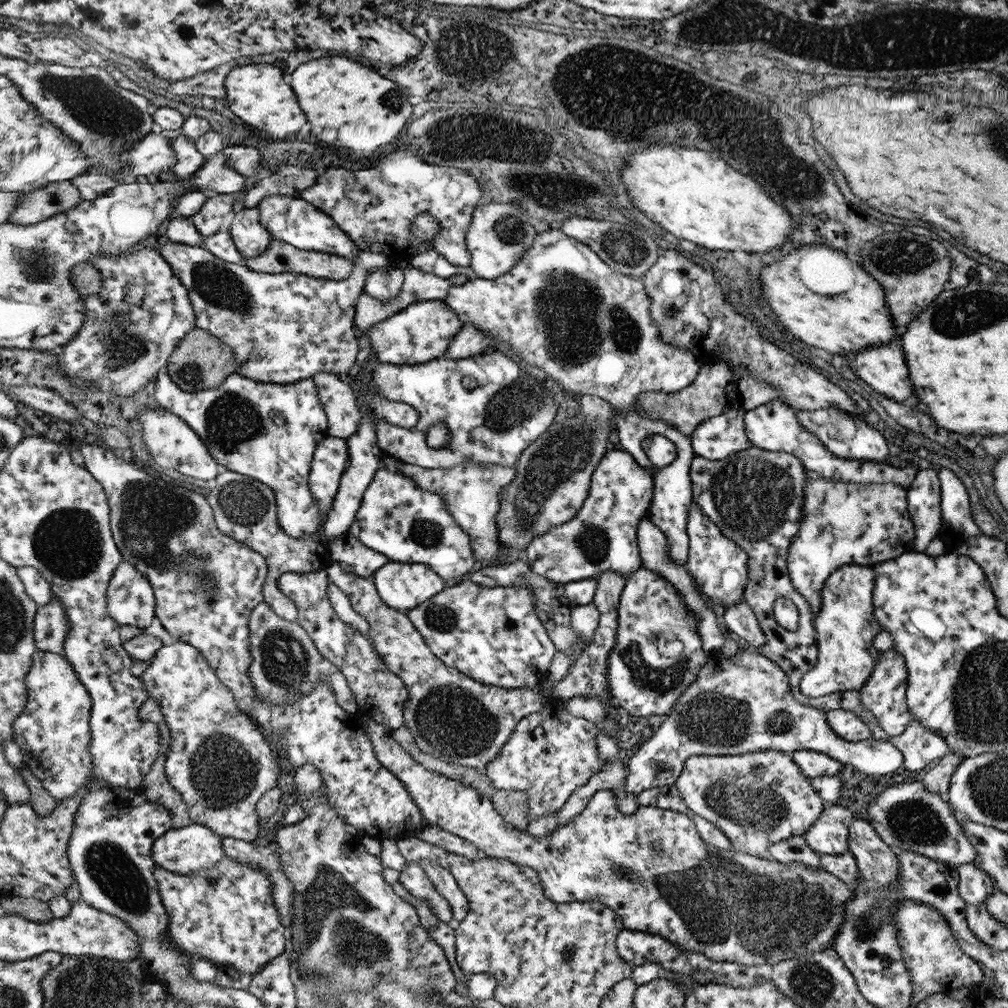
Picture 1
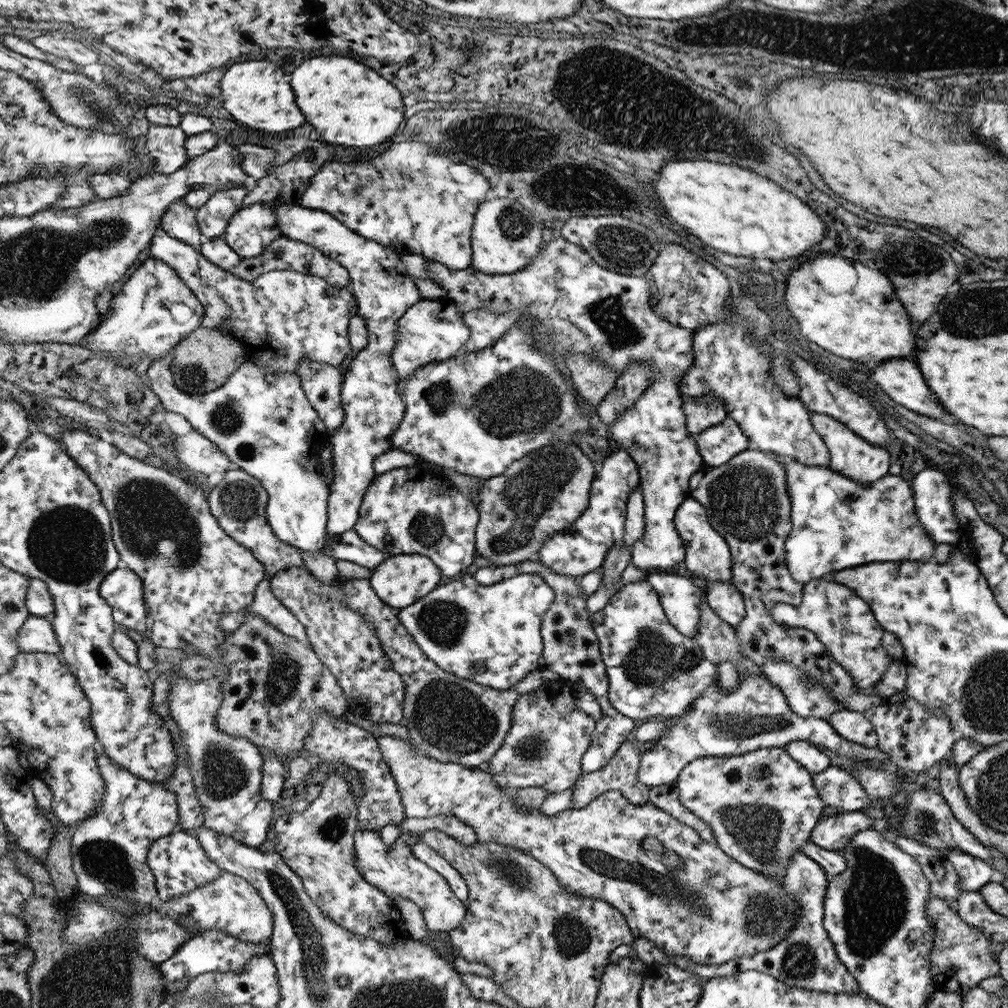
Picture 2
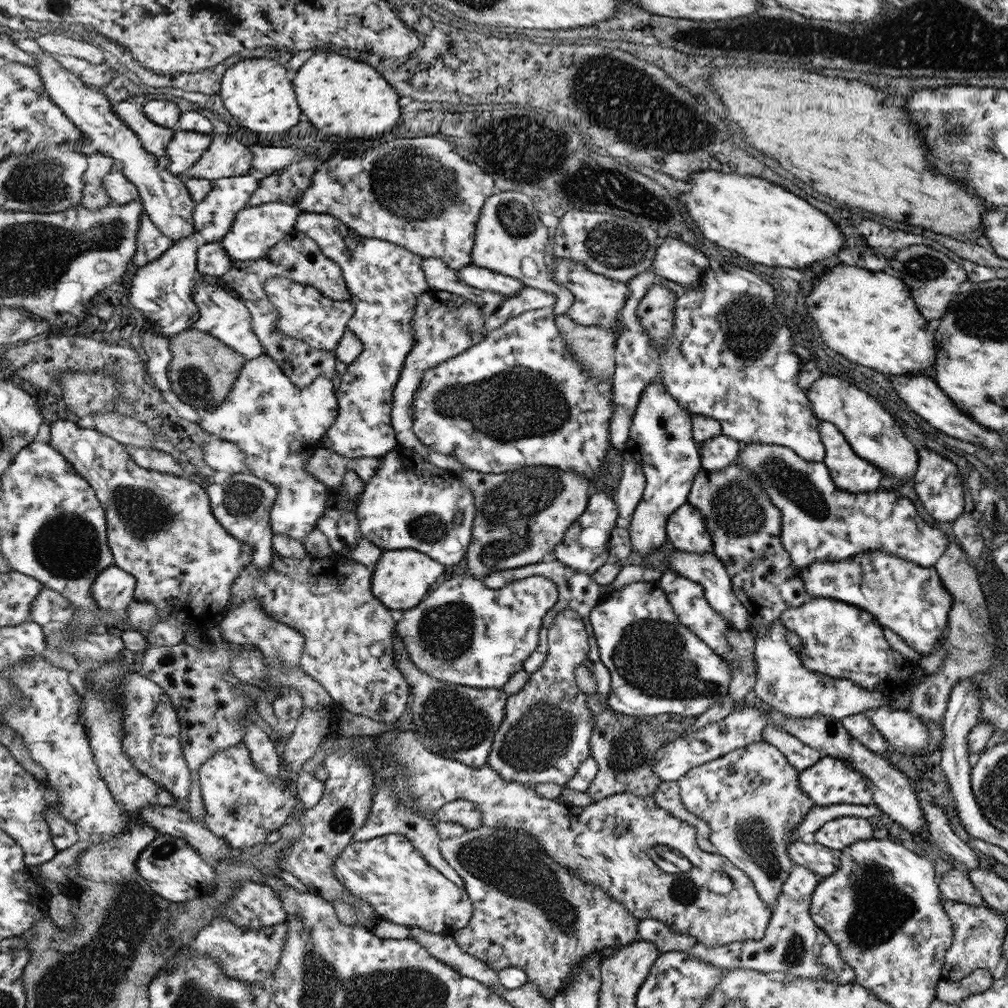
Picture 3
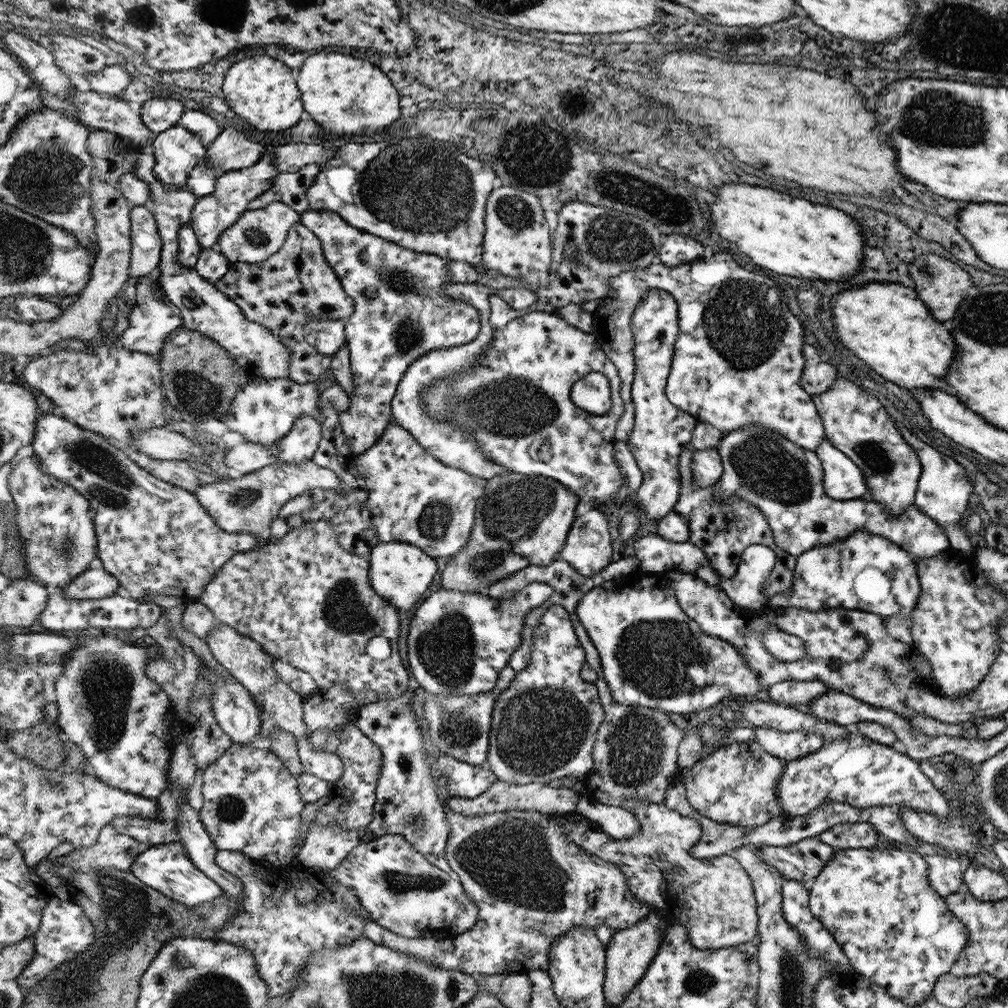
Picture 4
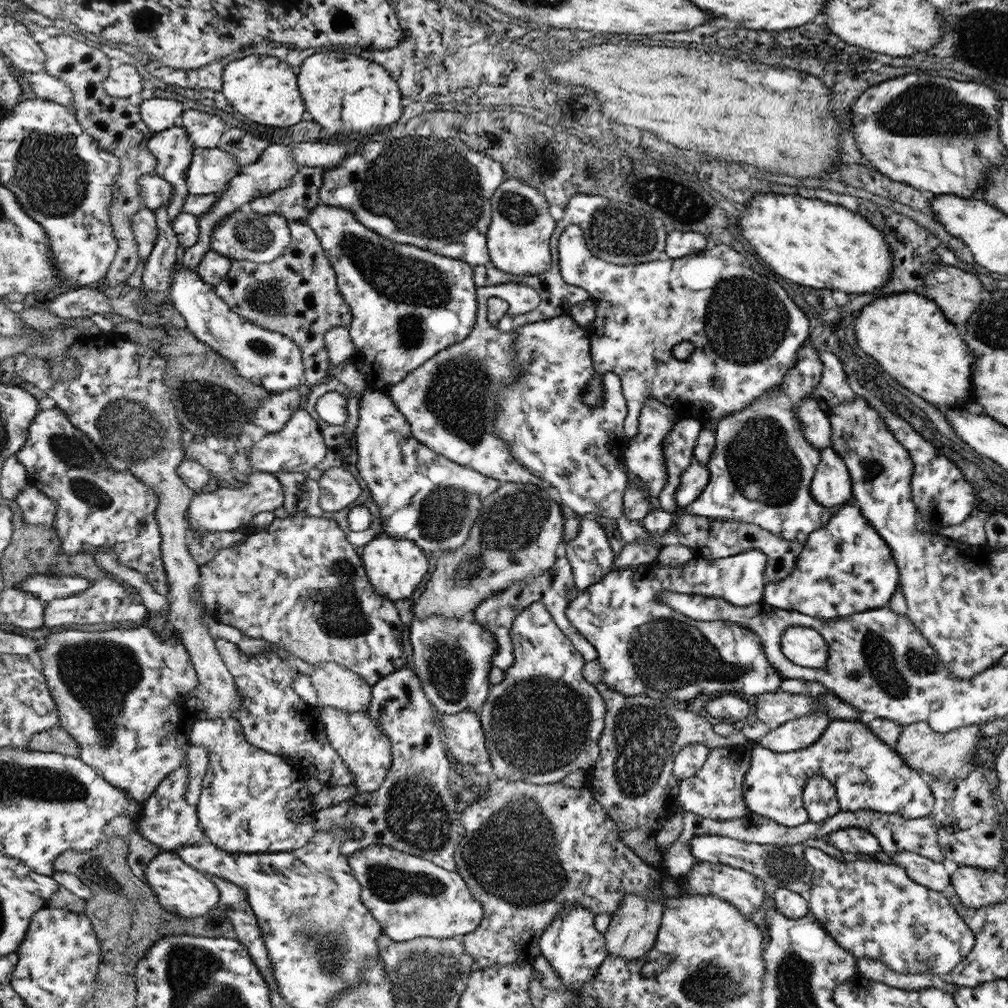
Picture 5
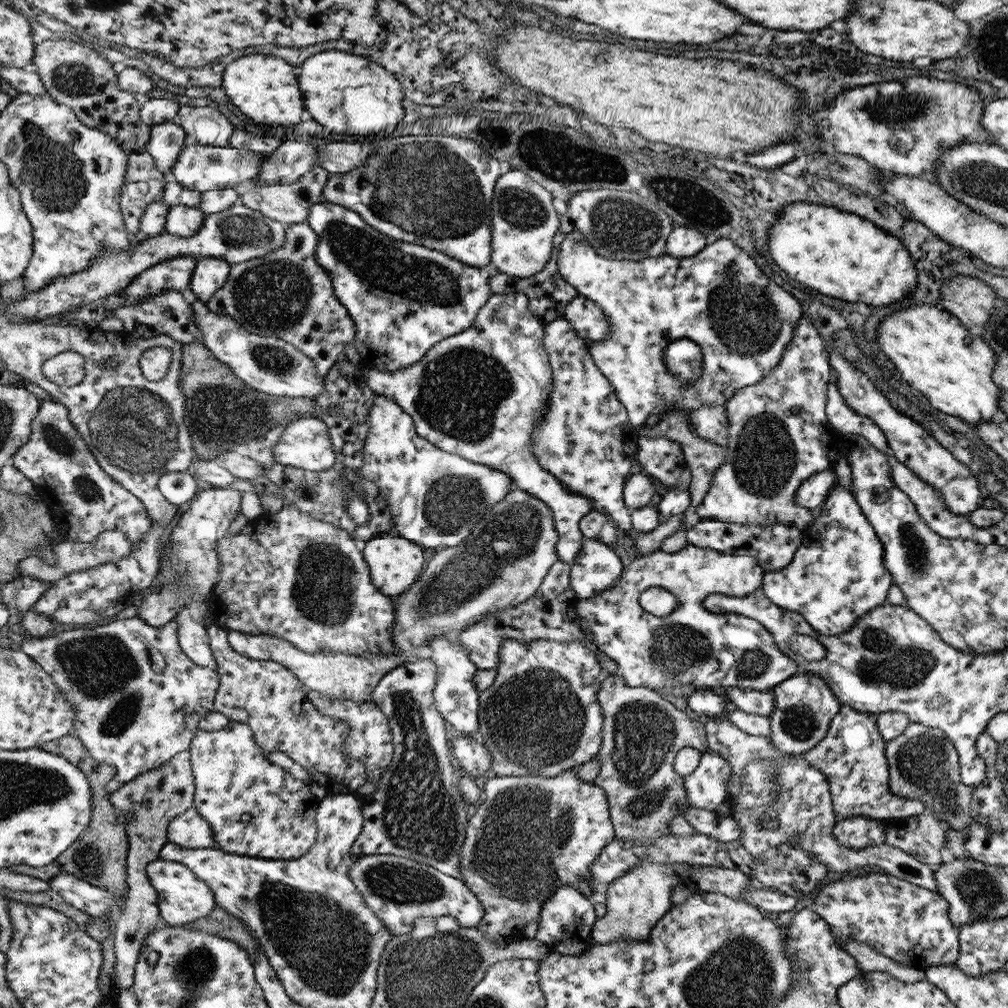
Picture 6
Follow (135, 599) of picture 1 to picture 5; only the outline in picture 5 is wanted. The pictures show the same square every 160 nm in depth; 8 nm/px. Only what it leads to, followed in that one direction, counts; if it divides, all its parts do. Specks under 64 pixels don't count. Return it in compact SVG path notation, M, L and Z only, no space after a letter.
M36 574L25 579L18 586L21 590L32 592L35 596L48 603L56 598L66 599L74 594L83 592L93 583L94 580L83 578L82 576Z

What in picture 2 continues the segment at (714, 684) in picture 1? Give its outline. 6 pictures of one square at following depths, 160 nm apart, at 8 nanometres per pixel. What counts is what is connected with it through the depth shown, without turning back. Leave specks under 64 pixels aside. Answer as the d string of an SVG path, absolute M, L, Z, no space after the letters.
M754 666L739 675L737 687L733 691L721 691L718 682L707 687L701 692L701 698L675 718L672 725L665 728L656 741L647 745L647 750L641 756L638 778L649 789L673 784L680 770L697 758L729 757L761 748L784 749L791 741L807 741L854 761L878 760L889 763L889 757L881 753L877 746L867 749L867 746L841 738L825 719L803 718L793 714L781 691L777 691L777 687L773 687Z

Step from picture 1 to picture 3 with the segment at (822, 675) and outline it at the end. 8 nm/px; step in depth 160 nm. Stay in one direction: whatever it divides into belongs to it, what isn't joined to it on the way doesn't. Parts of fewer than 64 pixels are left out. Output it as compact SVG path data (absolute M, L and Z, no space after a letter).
M811 597L801 606L785 610L778 619L800 638L799 658L809 672L850 680L861 689L881 692L889 702L911 690L915 664L888 645L883 627L872 614L845 601Z

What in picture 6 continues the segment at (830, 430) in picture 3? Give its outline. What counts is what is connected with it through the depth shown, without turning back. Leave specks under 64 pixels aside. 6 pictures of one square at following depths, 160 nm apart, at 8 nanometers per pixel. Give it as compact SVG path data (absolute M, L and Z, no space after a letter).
M832 468L812 474L797 486L795 494L797 507L817 511L823 506L825 497L828 497L835 485L836 475Z

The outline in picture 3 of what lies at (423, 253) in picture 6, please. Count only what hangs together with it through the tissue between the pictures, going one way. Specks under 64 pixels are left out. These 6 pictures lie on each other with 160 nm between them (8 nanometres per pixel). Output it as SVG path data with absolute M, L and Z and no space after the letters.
M301 212L293 229L305 234L325 256L340 266L350 301L355 307L347 329L363 346L359 356L347 365L343 377L335 380L338 413L321 438L321 444L348 459L380 457L397 446L391 425L392 393L405 358L416 341L412 317L417 297L428 290L423 258L391 242L357 235L327 213Z

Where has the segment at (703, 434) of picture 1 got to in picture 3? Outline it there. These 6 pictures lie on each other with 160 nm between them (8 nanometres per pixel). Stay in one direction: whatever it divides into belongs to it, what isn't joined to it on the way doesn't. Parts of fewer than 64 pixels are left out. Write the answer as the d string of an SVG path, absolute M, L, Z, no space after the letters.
M718 434L709 440L700 442L700 468L717 472L729 466L736 460L739 452L737 440L733 440L724 434Z

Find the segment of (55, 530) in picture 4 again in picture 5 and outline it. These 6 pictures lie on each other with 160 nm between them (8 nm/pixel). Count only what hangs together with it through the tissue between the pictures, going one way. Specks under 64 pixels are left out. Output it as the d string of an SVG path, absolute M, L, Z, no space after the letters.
M28 484L16 501L23 509L25 520L31 526L56 528L57 503L36 486Z

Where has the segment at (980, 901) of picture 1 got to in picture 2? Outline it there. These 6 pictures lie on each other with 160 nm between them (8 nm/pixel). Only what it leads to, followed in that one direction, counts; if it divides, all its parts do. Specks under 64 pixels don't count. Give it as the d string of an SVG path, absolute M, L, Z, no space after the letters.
M951 849L947 854L947 859L959 874L961 891L978 891L980 886L989 882L990 862L975 858L959 849Z

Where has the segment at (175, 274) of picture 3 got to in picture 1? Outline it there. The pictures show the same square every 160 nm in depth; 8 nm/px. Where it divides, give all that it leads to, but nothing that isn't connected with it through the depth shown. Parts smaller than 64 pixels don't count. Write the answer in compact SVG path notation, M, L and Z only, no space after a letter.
M137 244L125 255L101 255L94 264L103 276L103 289L99 294L86 295L87 317L83 328L64 346L57 360L61 370L80 387L101 391L103 380L110 380L112 387L106 390L117 397L133 396L153 381L157 370L166 366L173 350L192 330L195 315L189 300L188 290L173 274L168 261L160 252Z

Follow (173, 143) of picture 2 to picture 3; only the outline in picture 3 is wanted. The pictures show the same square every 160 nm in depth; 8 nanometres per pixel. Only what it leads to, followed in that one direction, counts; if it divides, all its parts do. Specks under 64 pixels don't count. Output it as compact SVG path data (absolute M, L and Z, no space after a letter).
M139 98L128 101L113 101L114 111L123 118L138 135L143 146L155 156L167 154L167 144L174 129L157 126L142 109Z

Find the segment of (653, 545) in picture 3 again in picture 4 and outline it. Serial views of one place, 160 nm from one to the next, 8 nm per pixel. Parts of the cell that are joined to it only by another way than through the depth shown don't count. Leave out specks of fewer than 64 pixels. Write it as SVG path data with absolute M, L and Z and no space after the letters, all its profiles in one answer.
M647 289L631 318L635 338L636 374L632 378L632 402L635 406L635 425L626 445L640 469L641 484L635 492L643 515L657 520L672 512L679 493L683 491L679 471L680 452L689 446L695 419L673 406L664 393L666 376L670 372L674 340L678 331L678 314L673 297L659 289Z

